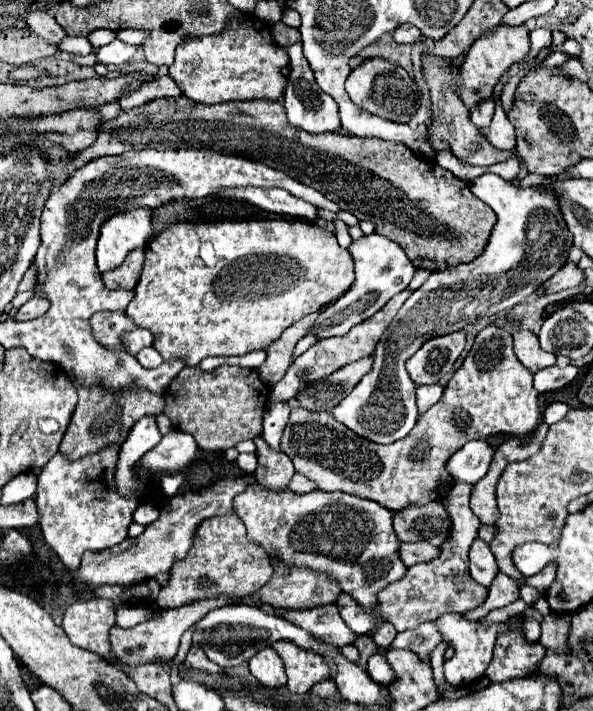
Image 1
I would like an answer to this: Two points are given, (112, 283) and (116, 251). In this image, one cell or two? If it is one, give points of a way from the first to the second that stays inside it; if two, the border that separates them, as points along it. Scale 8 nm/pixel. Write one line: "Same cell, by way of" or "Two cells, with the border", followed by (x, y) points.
Two cells, with the border (102, 274), (117, 268), (130, 252), (137, 249), (145, 249)

